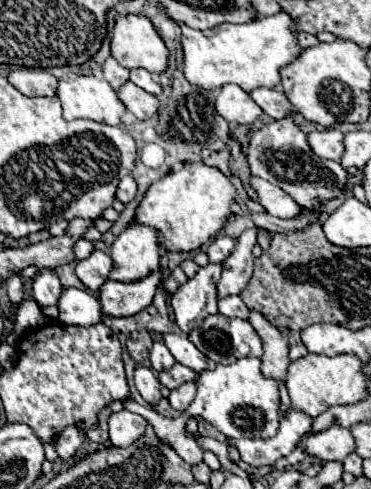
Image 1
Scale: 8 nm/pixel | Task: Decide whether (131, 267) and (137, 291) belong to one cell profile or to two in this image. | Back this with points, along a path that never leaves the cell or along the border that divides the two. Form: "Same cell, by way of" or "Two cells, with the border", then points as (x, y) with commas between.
Two cells, with the border (108, 279), (110, 279), (111, 281), (123, 282), (124, 284), (131, 284), (133, 281), (143, 280), (146, 276), (149, 276), (153, 271), (159, 271)

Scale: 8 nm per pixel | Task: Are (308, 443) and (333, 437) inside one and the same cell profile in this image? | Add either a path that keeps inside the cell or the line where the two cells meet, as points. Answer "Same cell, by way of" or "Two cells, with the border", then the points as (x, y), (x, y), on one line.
Same cell, by way of (321, 440)

